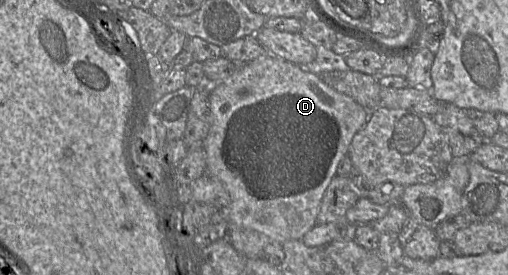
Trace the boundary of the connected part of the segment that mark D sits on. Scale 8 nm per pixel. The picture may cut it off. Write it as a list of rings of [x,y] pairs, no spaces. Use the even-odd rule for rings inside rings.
[[[265,53],[264,55],[245,63],[230,77],[209,86],[210,129],[203,140],[206,152],[206,174],[220,181],[230,196],[227,208],[229,223],[237,227],[252,229],[265,234],[270,240],[284,243],[287,240],[301,240],[302,237],[317,224],[317,216],[323,195],[333,177],[337,174],[337,166],[348,154],[354,135],[367,123],[369,112],[352,97],[338,92],[322,81],[303,66]]]

